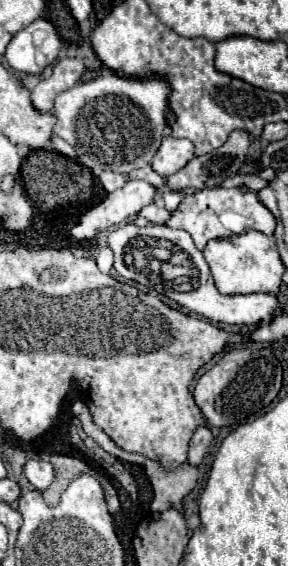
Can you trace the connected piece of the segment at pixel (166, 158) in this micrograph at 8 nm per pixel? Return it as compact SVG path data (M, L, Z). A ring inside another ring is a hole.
M164 138L156 156L152 158L152 170L158 172L162 178L178 172L184 168L188 160L194 158L194 144L190 140L178 140L178 138Z

